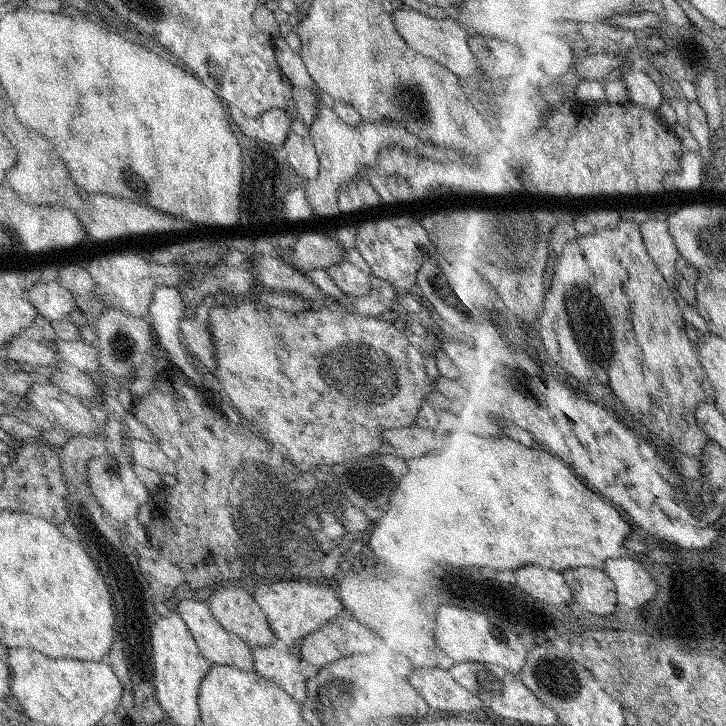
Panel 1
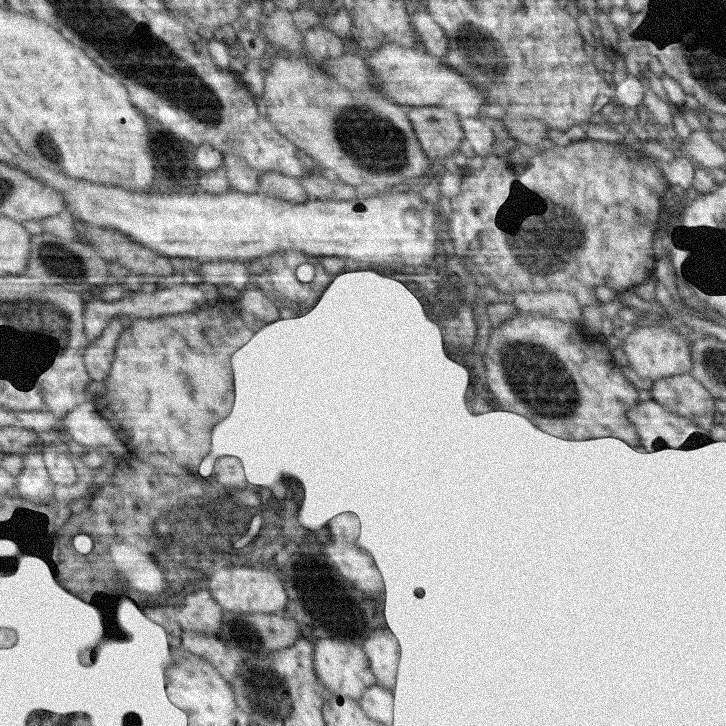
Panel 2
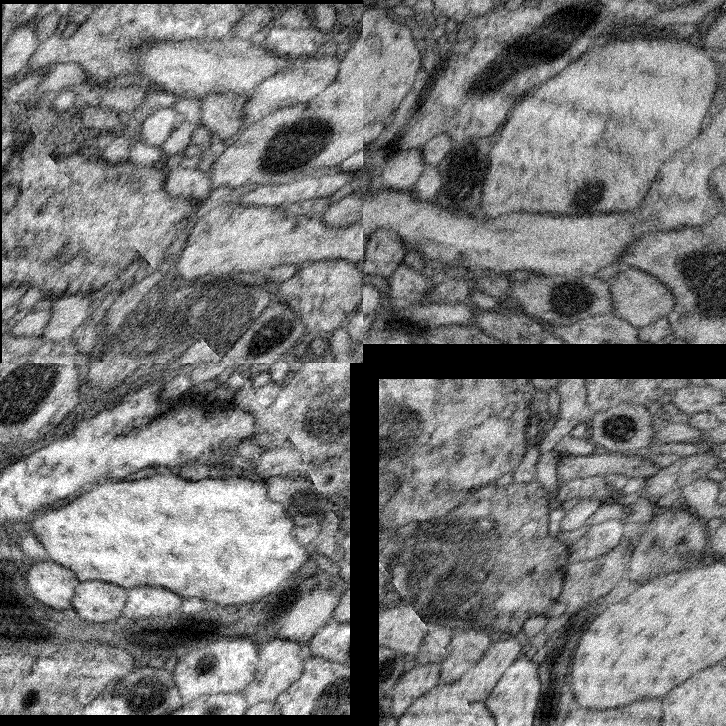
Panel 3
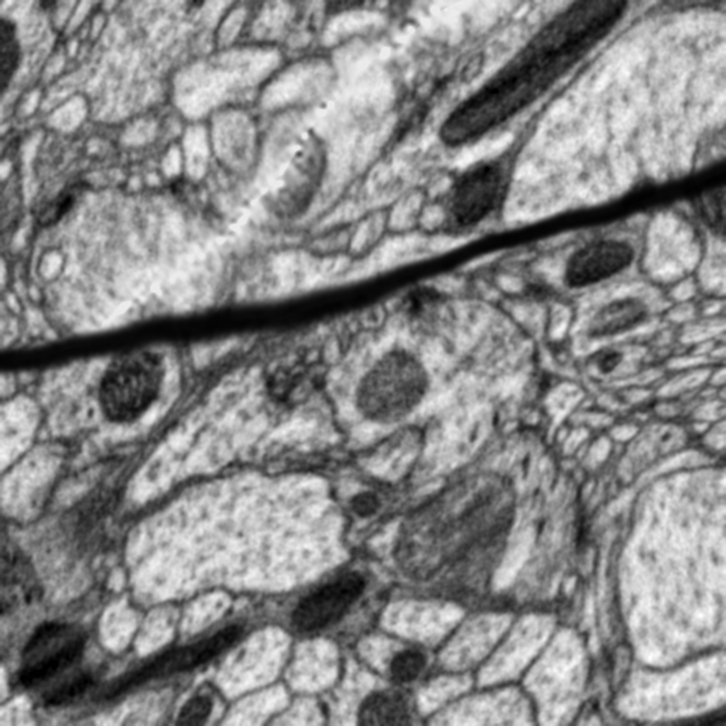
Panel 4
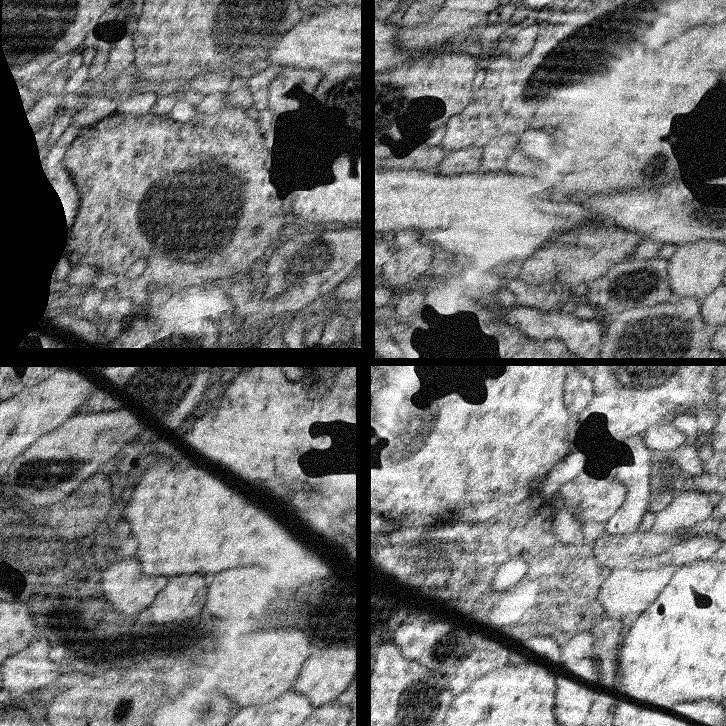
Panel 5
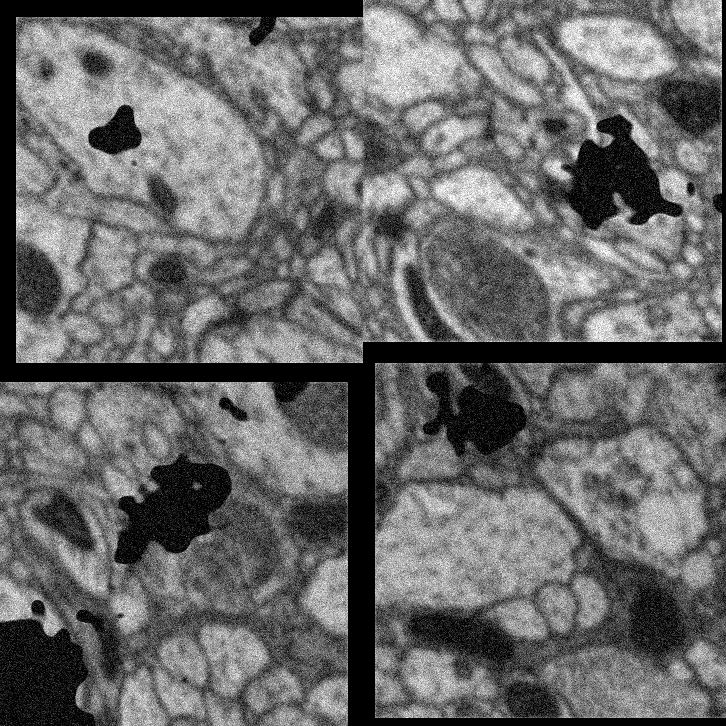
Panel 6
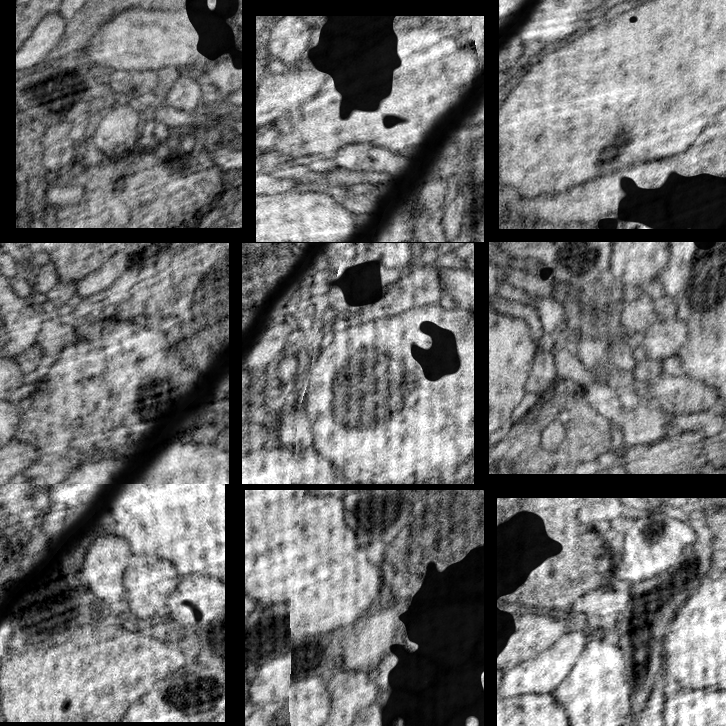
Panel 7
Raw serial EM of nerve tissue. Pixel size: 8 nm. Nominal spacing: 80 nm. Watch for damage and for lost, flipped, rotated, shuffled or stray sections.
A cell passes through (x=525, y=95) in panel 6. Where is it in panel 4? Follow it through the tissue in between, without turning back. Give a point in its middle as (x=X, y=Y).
(x=299, y=81)

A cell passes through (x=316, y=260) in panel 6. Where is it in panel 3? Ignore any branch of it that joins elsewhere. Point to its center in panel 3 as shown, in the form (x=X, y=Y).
(x=403, y=286)

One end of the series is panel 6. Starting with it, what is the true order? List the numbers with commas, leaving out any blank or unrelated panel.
6, 7, 1, 3, 4, 2, 5

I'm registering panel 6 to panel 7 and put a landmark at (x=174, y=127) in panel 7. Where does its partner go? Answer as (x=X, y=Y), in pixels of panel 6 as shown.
(x=582, y=132)

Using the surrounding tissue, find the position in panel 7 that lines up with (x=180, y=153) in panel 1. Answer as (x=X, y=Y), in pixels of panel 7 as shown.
(x=572, y=115)

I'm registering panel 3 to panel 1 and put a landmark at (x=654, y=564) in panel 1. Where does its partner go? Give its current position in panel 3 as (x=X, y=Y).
(x=29, y=562)

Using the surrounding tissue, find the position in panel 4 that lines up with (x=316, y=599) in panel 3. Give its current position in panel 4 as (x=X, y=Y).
(x=370, y=603)

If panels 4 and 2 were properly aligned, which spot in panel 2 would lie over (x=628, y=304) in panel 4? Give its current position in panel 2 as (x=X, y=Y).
(x=34, y=303)

